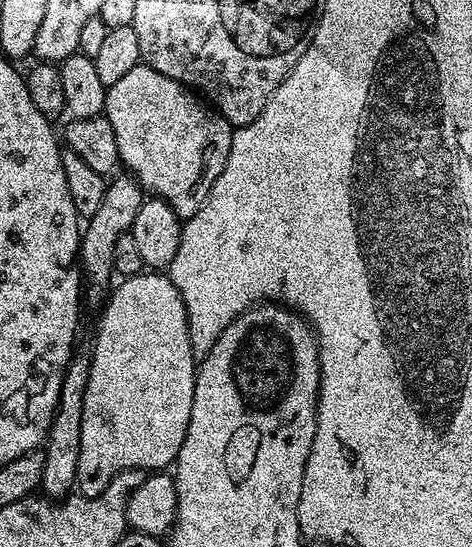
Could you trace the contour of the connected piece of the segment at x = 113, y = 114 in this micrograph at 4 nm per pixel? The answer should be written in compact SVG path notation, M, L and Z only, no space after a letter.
M140 64L136 68L132 68L132 72L127 72L123 78L116 80L116 84L106 87L106 108L104 116L110 121L110 127L114 133L116 148L118 149L119 163L121 163L123 167L127 166L128 169L126 170L129 171L134 181L141 186L142 190L145 191L147 195L161 198L163 202L168 203L175 212L178 213L179 219L189 220L194 213L196 213L197 210L206 203L208 192L212 188L212 184L216 180L216 176L220 176L220 172L226 163L226 154L230 151L230 139L227 131L224 132L222 130L218 130L219 119L215 117L215 115L211 113L211 111L207 109L207 107L203 105L203 103L199 101L199 99L195 97L189 89L187 89L187 87L183 86L181 82L177 82L175 78L164 76L160 72L156 72L153 68L145 64Z

